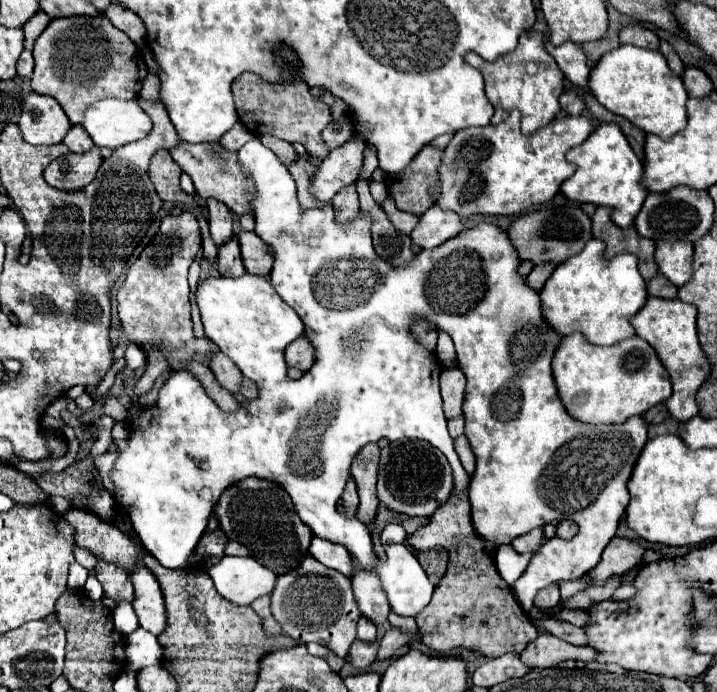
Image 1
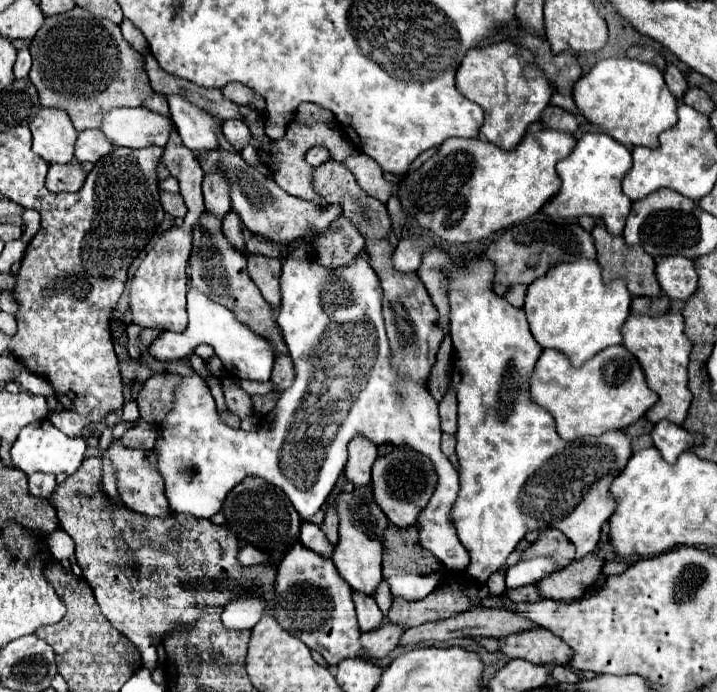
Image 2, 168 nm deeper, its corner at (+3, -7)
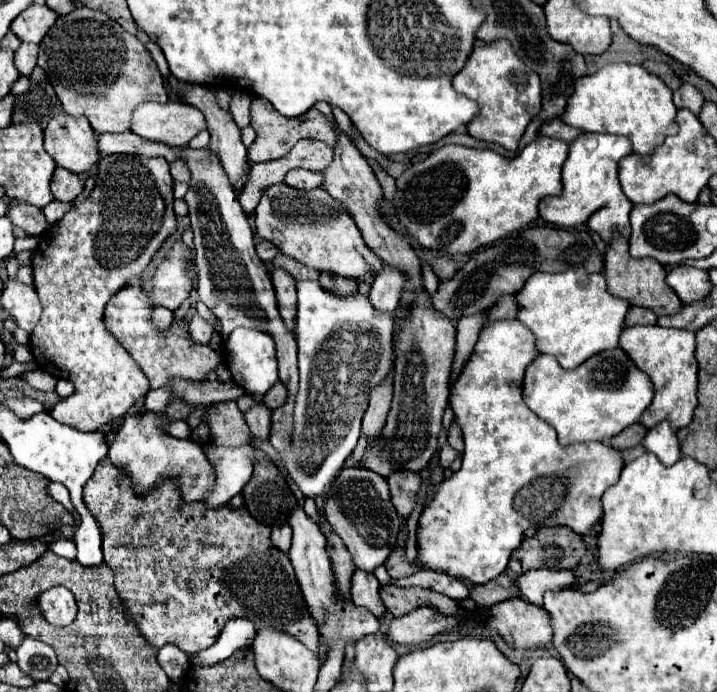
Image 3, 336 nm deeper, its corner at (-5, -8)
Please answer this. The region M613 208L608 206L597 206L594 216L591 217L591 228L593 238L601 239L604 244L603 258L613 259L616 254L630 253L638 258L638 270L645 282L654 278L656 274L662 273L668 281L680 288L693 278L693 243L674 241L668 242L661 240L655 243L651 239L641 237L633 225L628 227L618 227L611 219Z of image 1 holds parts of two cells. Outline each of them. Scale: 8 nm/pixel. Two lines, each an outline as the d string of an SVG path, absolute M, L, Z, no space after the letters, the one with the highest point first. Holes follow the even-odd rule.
M597 206L591 217L593 238L601 239L604 244L603 258L613 259L616 254L630 253L638 258L638 270L645 282L659 273L654 260L656 243L646 237L641 237L633 225L618 227L611 219L613 208Z
M661 240L656 243L654 260L668 281L680 288L693 278L693 243Z

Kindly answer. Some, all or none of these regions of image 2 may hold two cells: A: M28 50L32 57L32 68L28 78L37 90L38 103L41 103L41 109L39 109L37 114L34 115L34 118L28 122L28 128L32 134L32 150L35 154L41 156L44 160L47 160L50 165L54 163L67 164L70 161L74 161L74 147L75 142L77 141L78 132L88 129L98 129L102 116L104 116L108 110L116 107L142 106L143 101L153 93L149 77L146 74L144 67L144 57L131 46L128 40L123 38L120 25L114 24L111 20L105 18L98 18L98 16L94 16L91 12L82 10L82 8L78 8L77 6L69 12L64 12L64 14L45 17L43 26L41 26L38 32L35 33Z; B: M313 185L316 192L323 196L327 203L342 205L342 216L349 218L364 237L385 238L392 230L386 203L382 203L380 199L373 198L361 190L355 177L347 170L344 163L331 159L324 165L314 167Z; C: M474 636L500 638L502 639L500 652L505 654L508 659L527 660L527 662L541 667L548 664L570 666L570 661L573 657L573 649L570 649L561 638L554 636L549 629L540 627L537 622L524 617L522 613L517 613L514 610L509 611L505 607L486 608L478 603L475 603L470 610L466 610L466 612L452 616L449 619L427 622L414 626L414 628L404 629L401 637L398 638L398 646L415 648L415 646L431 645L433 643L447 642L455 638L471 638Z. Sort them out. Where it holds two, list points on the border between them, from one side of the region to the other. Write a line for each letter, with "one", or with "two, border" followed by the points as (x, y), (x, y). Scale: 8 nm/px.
A: two, border (41, 107), (57, 107), (61, 109), (78, 131)
B: one
C: two, border (540, 628), (510, 633), (501, 638)

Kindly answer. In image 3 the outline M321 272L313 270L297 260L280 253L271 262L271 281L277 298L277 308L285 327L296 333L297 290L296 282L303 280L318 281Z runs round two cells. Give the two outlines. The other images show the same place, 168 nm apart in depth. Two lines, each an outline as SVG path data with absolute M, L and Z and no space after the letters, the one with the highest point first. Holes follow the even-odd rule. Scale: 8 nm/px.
M281 252L272 259L271 267L285 269L286 274L289 274L290 278L295 279L296 282L303 280L318 281L322 275L321 272L298 263L297 260L289 258L289 256L281 254Z
M271 267L271 281L277 298L277 308L281 319L285 322L285 327L292 334L296 333L297 317L297 290L295 279L286 274L285 269Z

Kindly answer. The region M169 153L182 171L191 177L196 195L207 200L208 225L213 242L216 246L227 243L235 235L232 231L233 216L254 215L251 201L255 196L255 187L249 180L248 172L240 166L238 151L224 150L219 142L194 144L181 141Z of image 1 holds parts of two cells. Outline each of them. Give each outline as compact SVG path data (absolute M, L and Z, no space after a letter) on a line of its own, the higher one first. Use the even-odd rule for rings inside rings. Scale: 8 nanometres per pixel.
M181 141L178 146L169 150L169 153L182 171L191 177L198 197L221 201L236 217L254 215L251 201L255 196L255 187L249 180L248 172L240 166L238 151L224 150L219 142L194 144Z
M207 199L208 225L211 238L216 246L227 243L235 234L232 228L233 212L217 199Z

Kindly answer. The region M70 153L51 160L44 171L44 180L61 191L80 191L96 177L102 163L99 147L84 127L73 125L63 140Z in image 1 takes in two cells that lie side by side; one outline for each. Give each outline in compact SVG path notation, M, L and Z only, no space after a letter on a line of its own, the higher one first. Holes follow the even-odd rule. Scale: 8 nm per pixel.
M79 125L72 126L68 134L65 135L63 143L68 146L70 152L79 154L87 153L97 147L84 127Z
M98 146L87 153L70 152L51 160L44 171L44 180L61 191L80 191L96 177L102 160Z

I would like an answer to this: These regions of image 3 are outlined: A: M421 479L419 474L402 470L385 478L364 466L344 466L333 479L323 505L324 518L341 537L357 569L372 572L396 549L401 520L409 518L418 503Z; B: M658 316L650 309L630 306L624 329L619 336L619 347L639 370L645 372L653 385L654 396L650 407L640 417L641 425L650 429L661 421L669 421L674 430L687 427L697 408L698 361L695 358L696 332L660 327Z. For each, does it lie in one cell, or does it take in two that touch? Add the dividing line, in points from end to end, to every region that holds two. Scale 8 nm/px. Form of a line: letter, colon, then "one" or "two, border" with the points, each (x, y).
A: two, border (386, 478), (390, 501), (402, 517)
B: two, border (655, 324), (637, 324), (624, 328)

